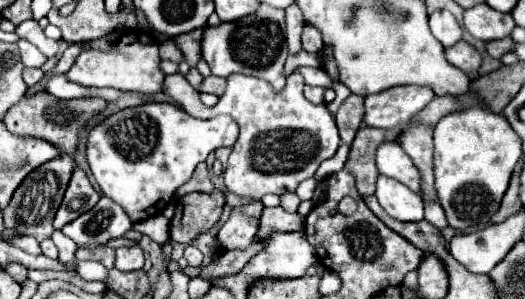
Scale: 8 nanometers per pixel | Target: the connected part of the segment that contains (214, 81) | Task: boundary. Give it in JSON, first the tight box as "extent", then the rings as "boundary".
{"extent":[198,75,226,97],"boundary":[[[214,75],[206,77],[206,79],[200,83],[200,87],[198,87],[200,93],[214,93],[214,95],[218,95],[218,97],[224,93],[224,89],[226,89],[226,79],[224,79],[224,77],[214,77]]]}

